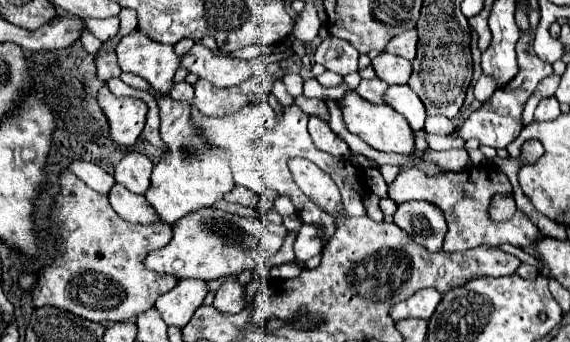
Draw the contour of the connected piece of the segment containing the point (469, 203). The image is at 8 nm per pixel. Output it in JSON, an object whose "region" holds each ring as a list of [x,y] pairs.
{"region":[[[473,167],[473,169],[461,171],[461,173],[441,171],[439,175],[427,175],[419,169],[407,169],[407,171],[401,171],[399,177],[389,185],[389,197],[395,203],[423,200],[437,205],[445,213],[445,221],[449,227],[445,245],[443,245],[445,251],[467,251],[467,249],[473,249],[479,245],[511,243],[515,247],[535,255],[535,251],[531,249],[531,243],[541,237],[539,229],[521,213],[515,213],[515,219],[511,219],[509,223],[493,223],[487,217],[489,199],[493,195],[495,195],[493,181],[491,181],[487,169],[483,169],[483,167]]]}

